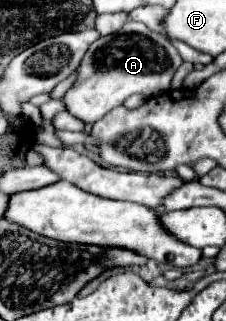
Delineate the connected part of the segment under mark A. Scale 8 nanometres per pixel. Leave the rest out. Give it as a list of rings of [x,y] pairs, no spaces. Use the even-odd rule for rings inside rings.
[[[128,21],[120,29],[120,33],[100,37],[88,47],[76,71],[78,77],[66,91],[62,101],[70,115],[80,119],[84,125],[94,125],[134,93],[154,97],[168,91],[172,75],[180,67],[180,63],[182,59],[178,51],[166,37],[150,31],[144,23]]]

